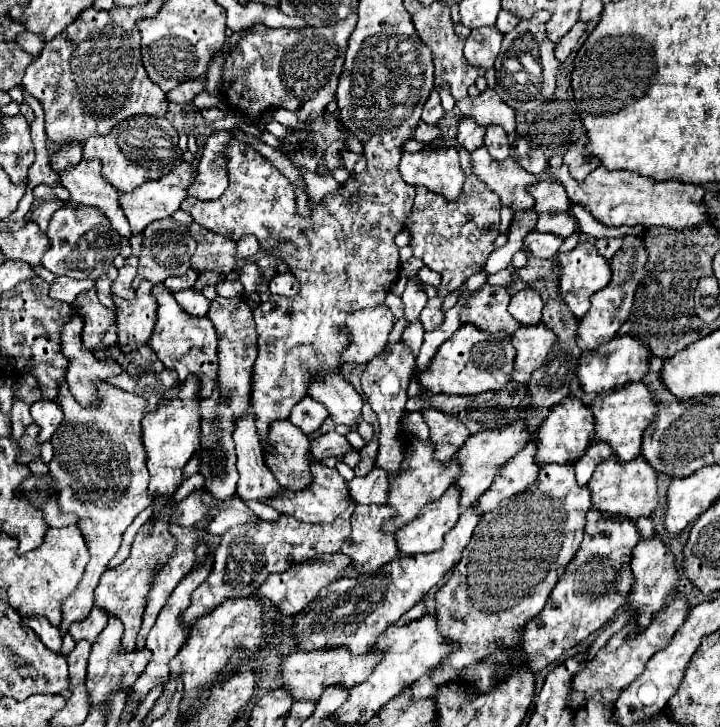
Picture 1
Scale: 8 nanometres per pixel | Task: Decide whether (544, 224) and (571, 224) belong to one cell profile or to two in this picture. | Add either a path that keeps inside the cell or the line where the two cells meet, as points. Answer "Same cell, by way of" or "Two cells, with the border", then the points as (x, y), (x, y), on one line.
Same cell, by way of (558, 224)

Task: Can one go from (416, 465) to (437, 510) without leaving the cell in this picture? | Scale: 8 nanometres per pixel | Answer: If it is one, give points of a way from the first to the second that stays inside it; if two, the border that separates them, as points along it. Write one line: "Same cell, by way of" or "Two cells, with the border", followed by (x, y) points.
Two cells, with the border (395, 532), (416, 519), (420, 515), (420, 511), (428, 503), (441, 499), (442, 495), (448, 490), (448, 487), (455, 484)

